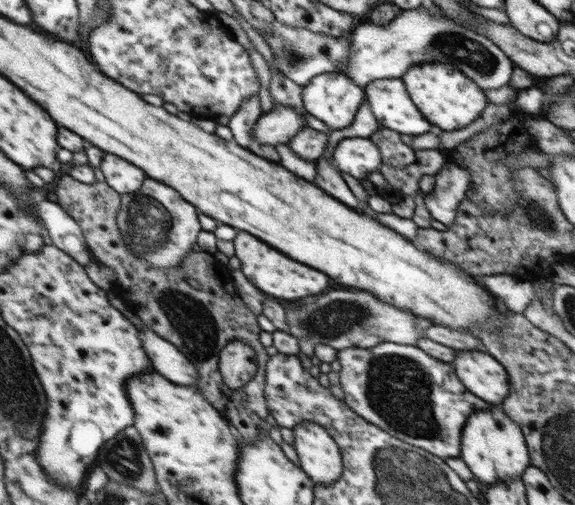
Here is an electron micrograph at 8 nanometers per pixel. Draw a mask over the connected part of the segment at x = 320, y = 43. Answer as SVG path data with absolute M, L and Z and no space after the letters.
M275 21L273 32L261 34L272 50L277 70L295 84L305 87L316 75L324 73L344 73L350 47L350 36L327 36L320 32L311 32L306 28L291 28Z

